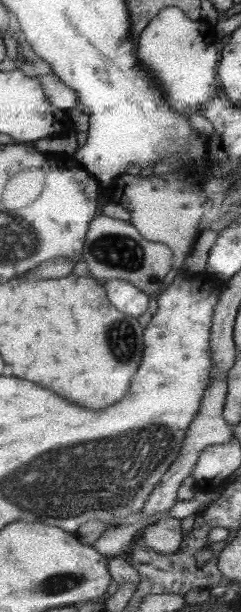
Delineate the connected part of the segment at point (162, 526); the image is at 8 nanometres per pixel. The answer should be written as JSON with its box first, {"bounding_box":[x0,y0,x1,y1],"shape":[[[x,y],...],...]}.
{"bounding_box":[143,516,181,555],"shape":[[[169,516],[160,517],[156,522],[143,529],[146,545],[159,555],[173,554],[181,544],[180,519]]]}

